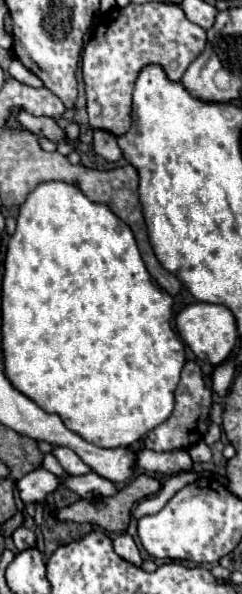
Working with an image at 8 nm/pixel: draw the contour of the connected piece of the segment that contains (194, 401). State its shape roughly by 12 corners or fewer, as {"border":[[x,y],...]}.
{"border":[[188,361],[172,415],[152,429],[152,451],[190,449],[208,431],[212,389]]}

